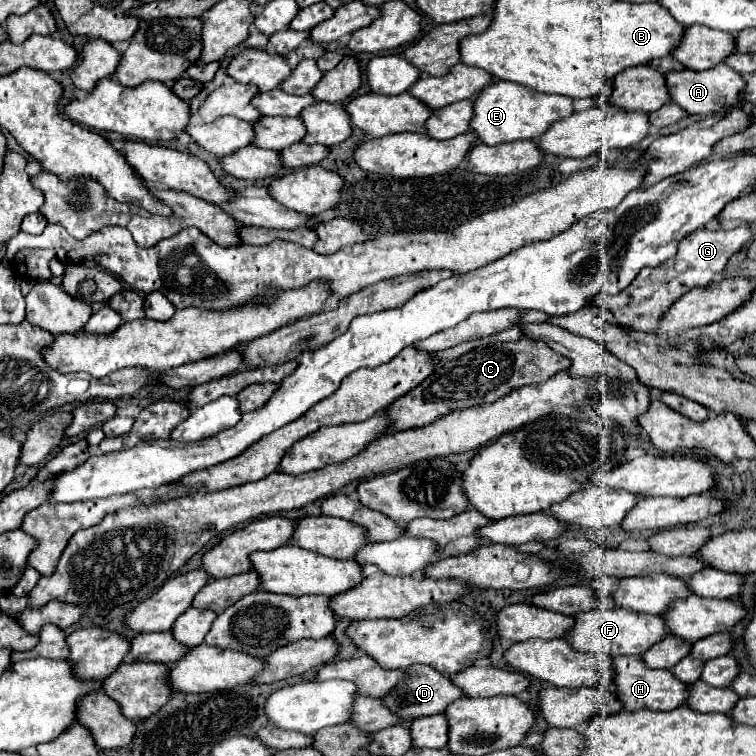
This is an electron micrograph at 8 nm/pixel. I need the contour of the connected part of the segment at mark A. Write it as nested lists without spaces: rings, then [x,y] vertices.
[[[718,64],[710,70],[672,70],[666,74],[666,86],[668,86],[668,94],[672,98],[672,102],[676,102],[682,110],[686,110],[688,114],[710,114],[710,112],[720,112],[722,108],[734,106],[738,102],[738,94],[744,90],[746,82],[742,80],[742,76],[724,66]]]

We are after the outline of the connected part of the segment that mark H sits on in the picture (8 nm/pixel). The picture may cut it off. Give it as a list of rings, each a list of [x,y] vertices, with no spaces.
[[[612,656],[612,692],[630,712],[634,710],[672,710],[684,704],[688,684],[672,678],[670,670],[652,670],[644,666],[642,656]]]

